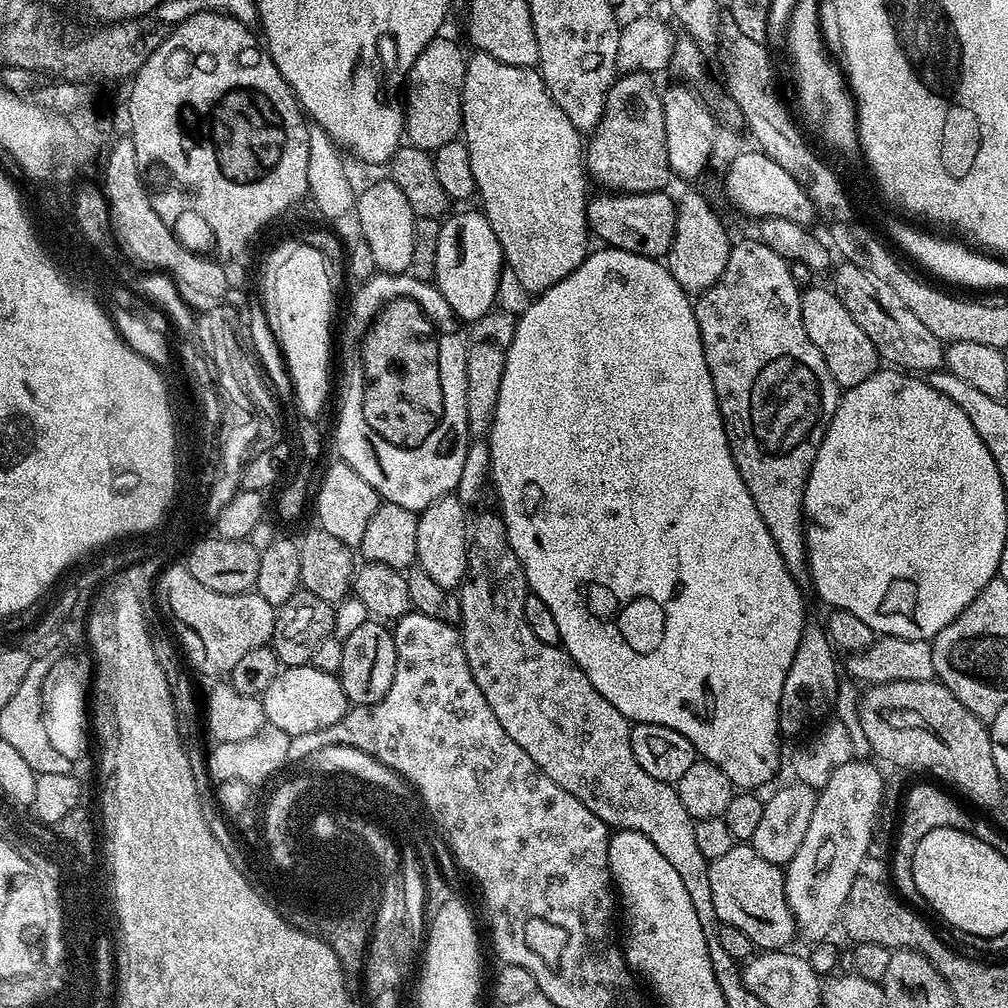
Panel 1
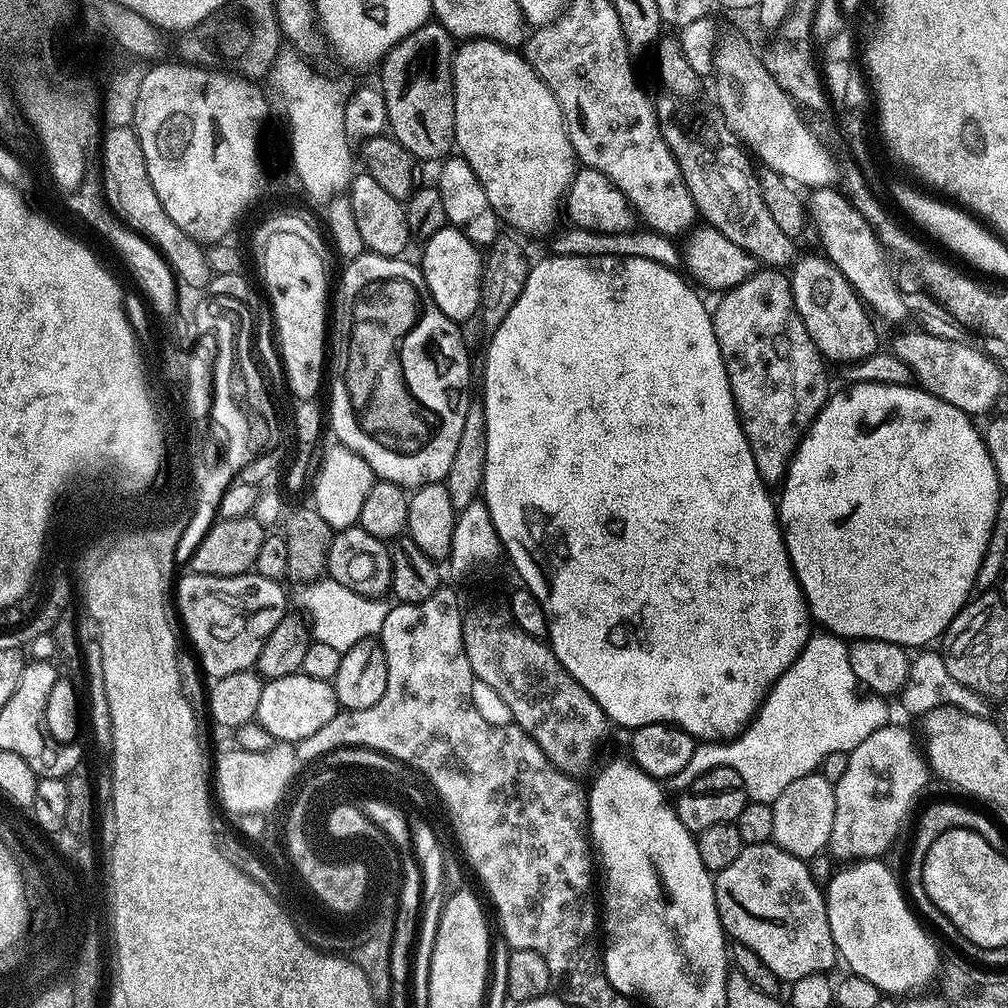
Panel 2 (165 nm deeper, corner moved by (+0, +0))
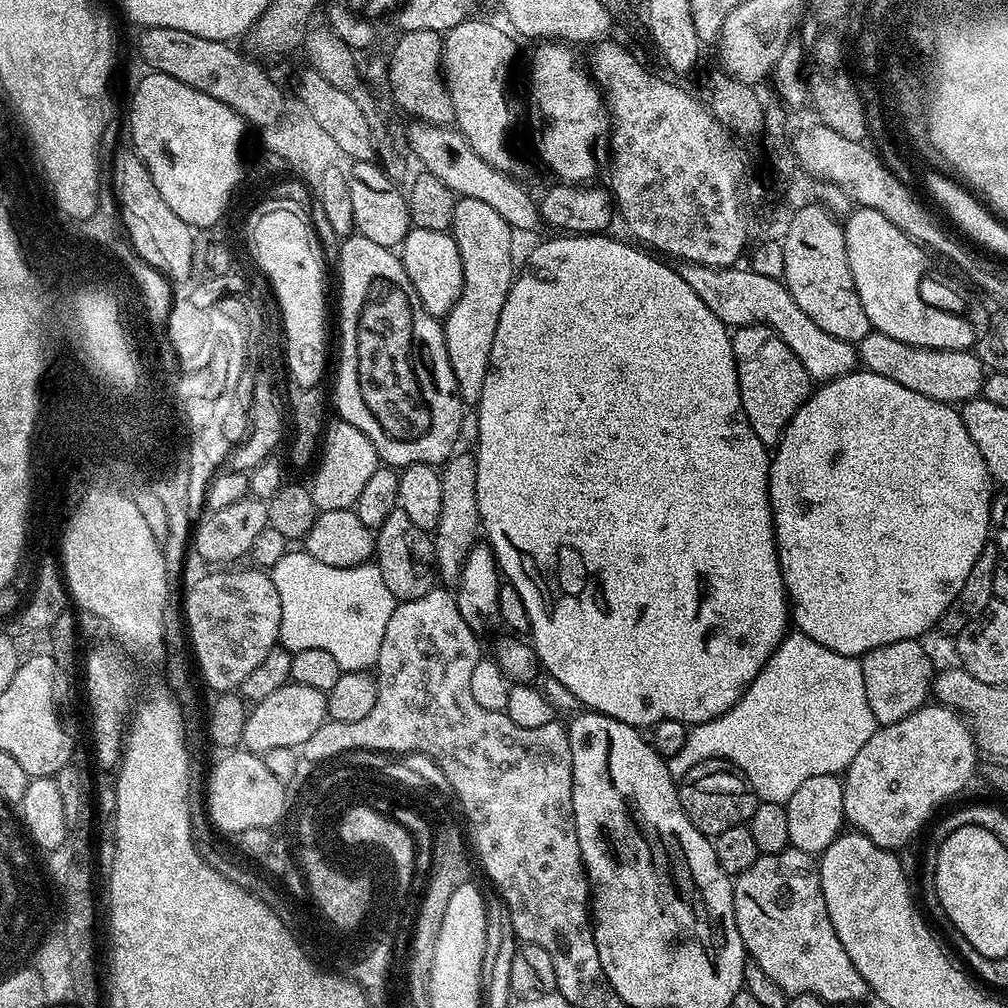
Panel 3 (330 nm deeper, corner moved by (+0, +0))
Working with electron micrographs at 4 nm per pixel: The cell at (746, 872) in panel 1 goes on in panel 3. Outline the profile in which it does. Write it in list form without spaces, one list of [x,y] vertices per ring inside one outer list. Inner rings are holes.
[[[789,846],[782,852],[757,856],[753,864],[748,865],[732,880],[732,910],[736,929],[751,963],[762,966],[762,970],[766,970],[766,974],[770,974],[770,978],[774,978],[774,982],[778,982],[784,992],[792,996],[811,992],[828,1006],[869,999],[868,983],[862,978],[862,974],[858,974],[854,962],[850,962],[850,954],[846,954],[830,922],[826,898],[822,894],[820,869],[811,855]]]

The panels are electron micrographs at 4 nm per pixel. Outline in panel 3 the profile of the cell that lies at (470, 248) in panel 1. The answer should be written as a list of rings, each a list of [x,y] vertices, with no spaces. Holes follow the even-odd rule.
[[[412,228],[404,239],[398,255],[404,262],[404,269],[414,282],[414,290],[418,290],[418,298],[422,298],[422,306],[432,316],[443,318],[458,302],[464,292],[464,275],[462,274],[462,258],[458,254],[456,239],[451,231],[422,230]]]

